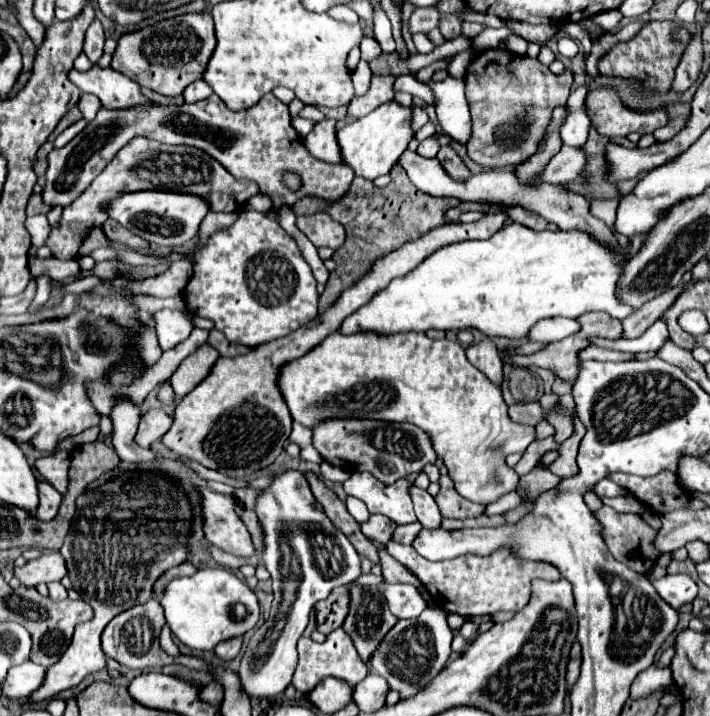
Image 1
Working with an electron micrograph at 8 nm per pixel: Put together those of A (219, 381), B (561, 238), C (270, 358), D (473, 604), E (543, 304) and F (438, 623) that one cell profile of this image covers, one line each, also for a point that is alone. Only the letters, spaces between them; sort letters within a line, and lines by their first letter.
A C
B E
D
F

